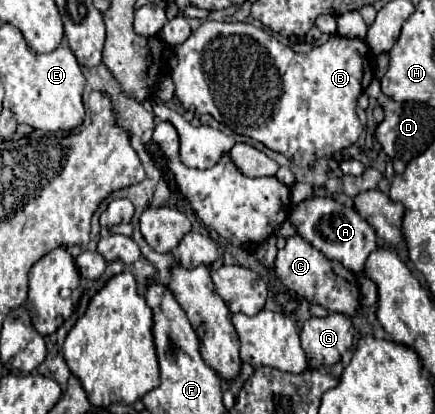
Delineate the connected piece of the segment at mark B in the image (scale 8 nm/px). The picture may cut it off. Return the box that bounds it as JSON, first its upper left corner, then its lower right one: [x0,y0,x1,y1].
[171,20,373,164]

